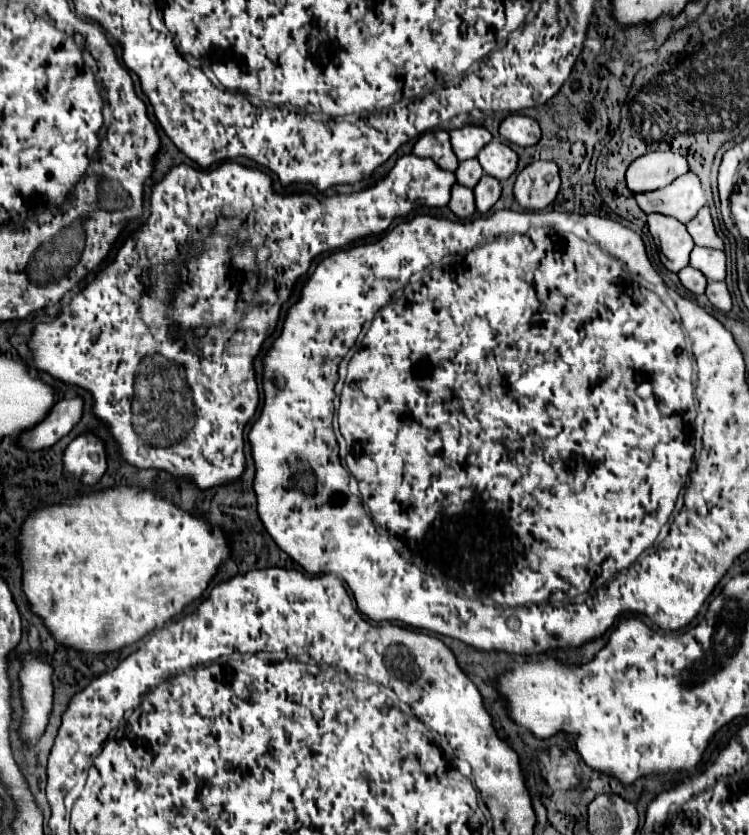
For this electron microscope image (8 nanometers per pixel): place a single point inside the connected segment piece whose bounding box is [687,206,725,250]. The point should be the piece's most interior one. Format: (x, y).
(704, 232)

